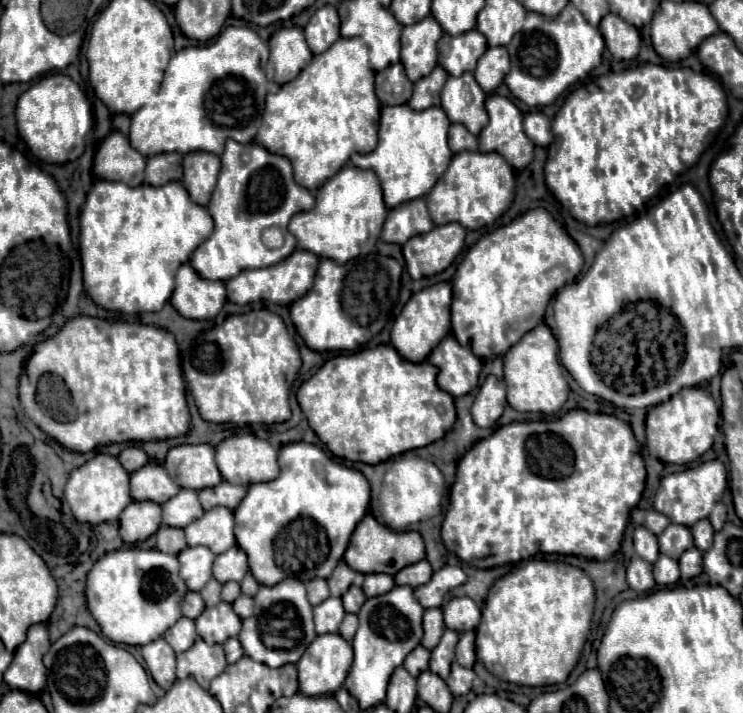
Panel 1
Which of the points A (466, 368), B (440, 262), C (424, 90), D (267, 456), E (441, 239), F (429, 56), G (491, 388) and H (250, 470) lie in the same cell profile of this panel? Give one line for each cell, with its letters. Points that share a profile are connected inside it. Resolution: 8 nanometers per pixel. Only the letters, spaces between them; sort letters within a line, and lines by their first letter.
A
B E
C
D H
F
G

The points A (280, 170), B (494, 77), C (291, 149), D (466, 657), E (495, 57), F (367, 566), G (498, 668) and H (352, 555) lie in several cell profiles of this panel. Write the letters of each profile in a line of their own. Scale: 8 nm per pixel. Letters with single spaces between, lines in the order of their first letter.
A
B E
C
D
F H
G

